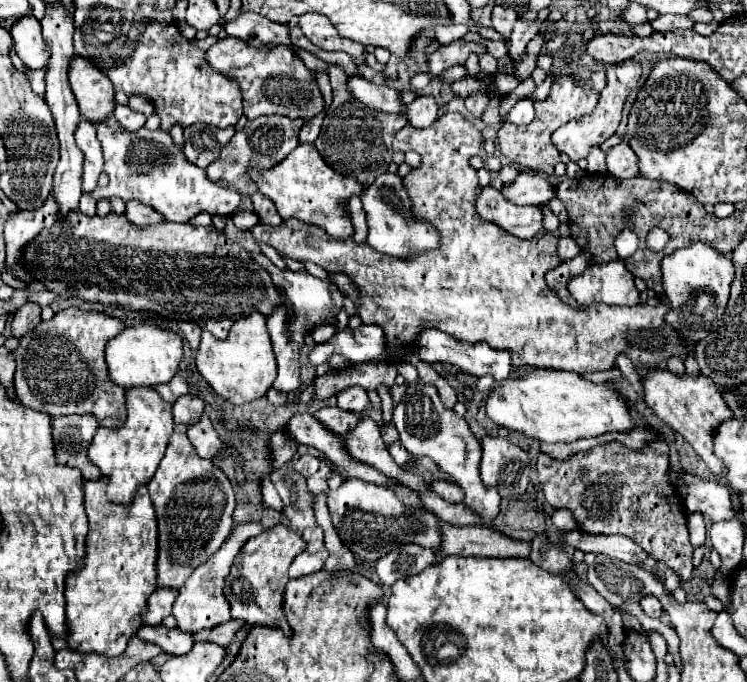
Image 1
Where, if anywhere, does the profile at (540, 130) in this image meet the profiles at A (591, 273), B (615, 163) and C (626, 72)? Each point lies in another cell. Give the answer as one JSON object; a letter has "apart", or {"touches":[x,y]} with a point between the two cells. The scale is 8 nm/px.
{"A":"apart","B":"apart","C":{"touches":[569,121]}}

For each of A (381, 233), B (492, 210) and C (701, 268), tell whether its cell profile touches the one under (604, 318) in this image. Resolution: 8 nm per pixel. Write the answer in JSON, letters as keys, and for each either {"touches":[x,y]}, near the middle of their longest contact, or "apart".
{"A":{"touches":[416,218]},"B":{"touches":[496,224]},"C":{"touches":[673,327]}}

